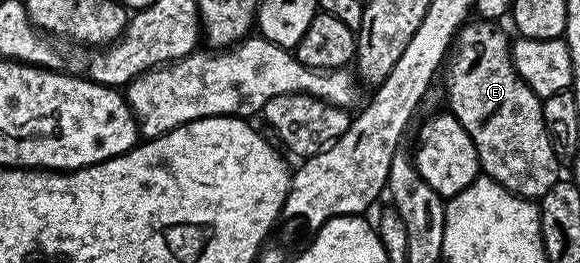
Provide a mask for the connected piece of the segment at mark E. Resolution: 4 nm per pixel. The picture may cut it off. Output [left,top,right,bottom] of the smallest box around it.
[445,22,561,198]

